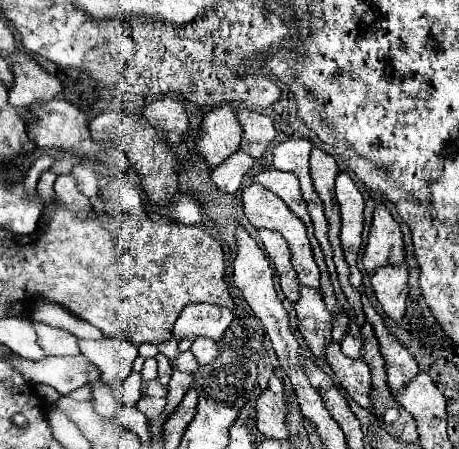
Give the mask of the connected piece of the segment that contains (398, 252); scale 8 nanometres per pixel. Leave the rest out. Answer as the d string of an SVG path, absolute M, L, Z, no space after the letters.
M377 207L363 255L363 267L369 275L373 275L379 267L401 265L403 259L405 253L401 229L385 207Z

